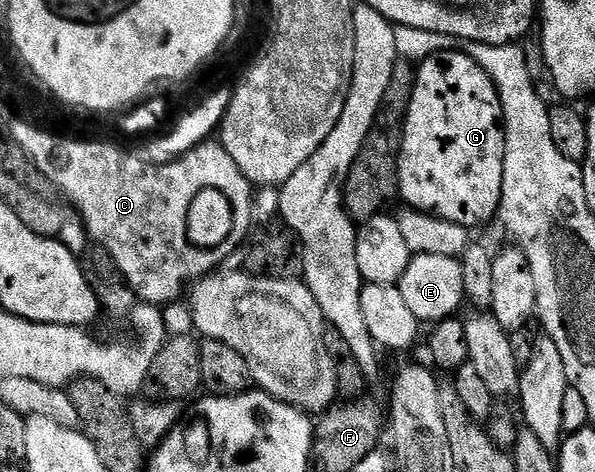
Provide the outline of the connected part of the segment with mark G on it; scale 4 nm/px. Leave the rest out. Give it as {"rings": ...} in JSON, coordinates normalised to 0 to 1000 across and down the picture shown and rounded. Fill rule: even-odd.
{"rings":[[[763,106],[758,110],[731,110],[724,123],[706,129],[697,144],[701,172],[694,184],[694,206],[687,239],[681,246],[681,269],[674,292],[674,333],[671,352],[671,415],[681,422],[689,443],[697,449],[719,449],[723,458],[736,458],[751,470],[765,470],[790,487],[800,485],[800,475],[815,475],[837,456],[842,436],[842,405],[845,403],[845,343],[849,341],[849,275],[842,250],[842,210],[825,165],[798,129],[788,121],[787,108]]]}

